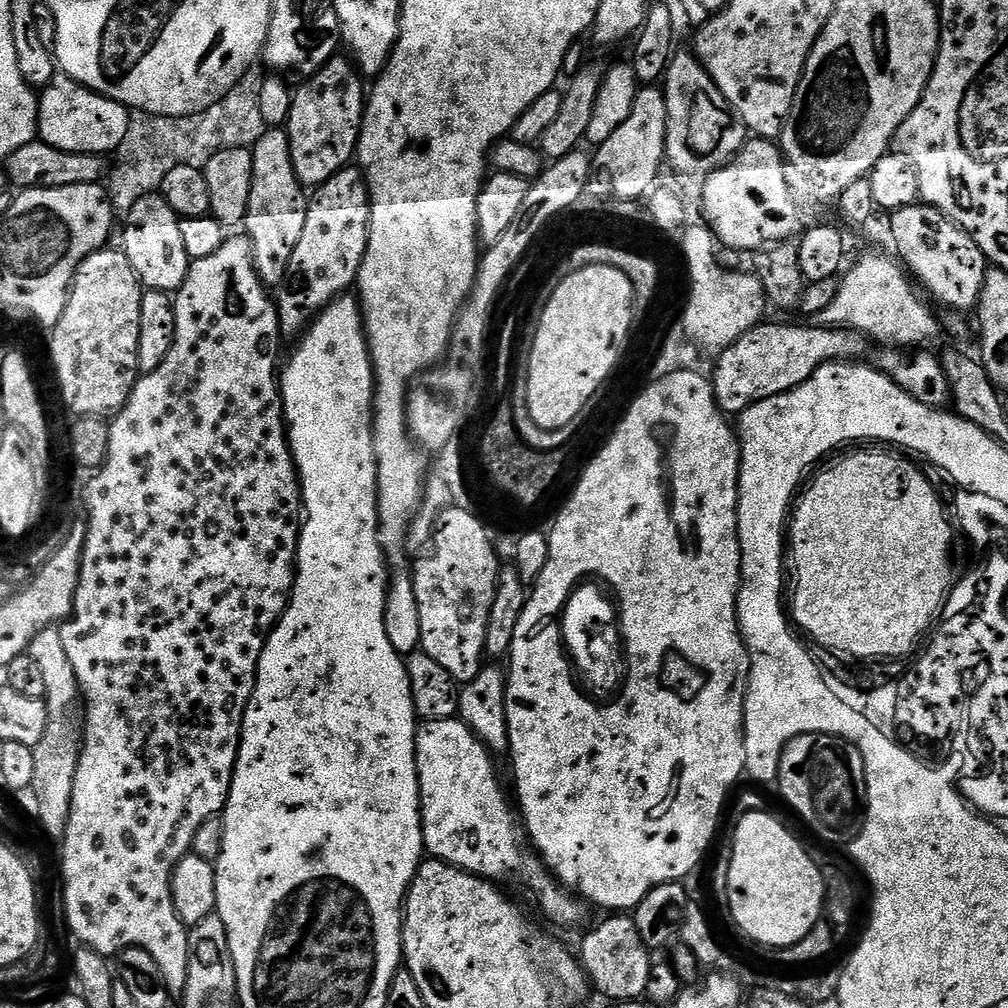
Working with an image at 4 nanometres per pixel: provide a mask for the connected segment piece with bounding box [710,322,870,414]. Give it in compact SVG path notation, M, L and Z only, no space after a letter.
M762 322L750 329L738 342L734 342L725 352L719 353L716 373L711 373L712 389L716 395L716 405L725 414L739 414L750 406L766 398L774 398L783 392L802 386L823 364L837 362L860 362L868 352L869 337L857 332L851 326L845 328L807 328L804 324L768 324Z

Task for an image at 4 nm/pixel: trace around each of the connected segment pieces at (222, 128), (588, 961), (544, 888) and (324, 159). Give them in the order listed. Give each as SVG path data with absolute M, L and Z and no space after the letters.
M261 61L252 63L238 86L199 116L151 116L147 112L135 111L129 117L126 138L118 149L118 156L128 162L122 163L113 174L111 171L108 180L113 209L126 216L139 198L159 189L166 174L176 165L194 164L203 168L214 154L224 149L251 149L268 128L259 105L265 79L265 65Z
M608 914L597 928L592 928L580 944L578 959L591 987L608 1000L640 1000L650 979L654 963L653 953L642 942L635 919L628 914Z
M459 718L442 722L425 720L417 727L420 822L424 826L427 855L493 882L500 882L503 876L521 880L550 923L560 928L578 927L590 913L589 905L565 888L530 847L492 763L492 753Z
M337 54L314 78L293 91L290 118L286 125L294 174L298 174L305 189L315 190L334 174L353 163L360 124L364 120L366 84L355 63Z

